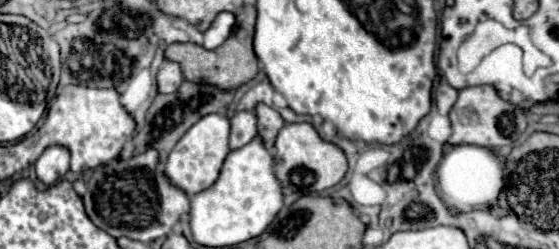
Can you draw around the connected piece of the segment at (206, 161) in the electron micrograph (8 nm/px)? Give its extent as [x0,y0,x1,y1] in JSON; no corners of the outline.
[165,114,229,196]

